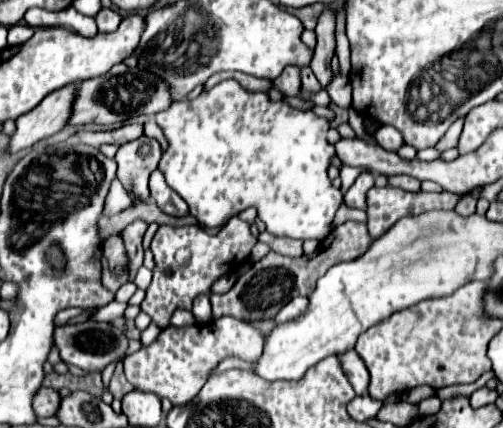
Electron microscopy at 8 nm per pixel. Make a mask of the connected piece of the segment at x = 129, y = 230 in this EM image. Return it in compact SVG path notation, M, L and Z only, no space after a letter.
M136 219L130 223L124 231L122 237L126 241L126 247L130 251L130 281L134 279L136 271L142 267L142 257L144 257L144 247L142 247L142 237L148 229L148 223L144 219Z

